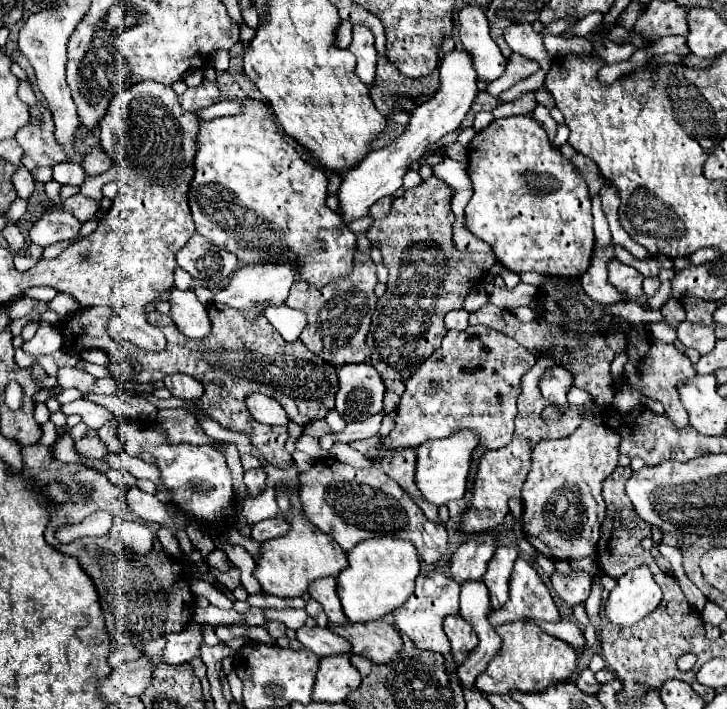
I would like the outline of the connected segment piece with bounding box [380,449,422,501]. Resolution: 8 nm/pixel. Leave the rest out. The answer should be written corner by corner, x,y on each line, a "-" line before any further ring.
400,449
396,453
388,453
380,459
382,471
394,479
414,501
420,501
420,493
414,485
414,461
416,461
416,451
414,449

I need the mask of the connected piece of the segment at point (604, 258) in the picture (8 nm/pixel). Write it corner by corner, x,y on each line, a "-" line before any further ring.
608,247
606,251
594,249
592,263
590,263
588,271
580,277
584,293
594,301
600,301
600,303
618,303
620,301
620,293
616,293
616,289
612,289
612,285
608,285
606,263
612,257
614,257
612,247

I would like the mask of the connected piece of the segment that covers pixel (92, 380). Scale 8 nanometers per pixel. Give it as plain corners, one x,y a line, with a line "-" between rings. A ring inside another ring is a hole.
62,367
56,377
58,377
58,385
62,389
74,387
82,393
82,397
92,395
92,387
96,385
96,377
92,377
90,373
82,371
82,369
76,369
76,367

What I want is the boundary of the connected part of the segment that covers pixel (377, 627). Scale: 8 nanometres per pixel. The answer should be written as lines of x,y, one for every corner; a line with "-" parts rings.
386,619
380,621
366,621
356,625
344,625
344,627
330,627
340,637
348,639
352,643
352,653
362,655
376,665
394,665
400,661
402,651
402,639
396,633
394,625

